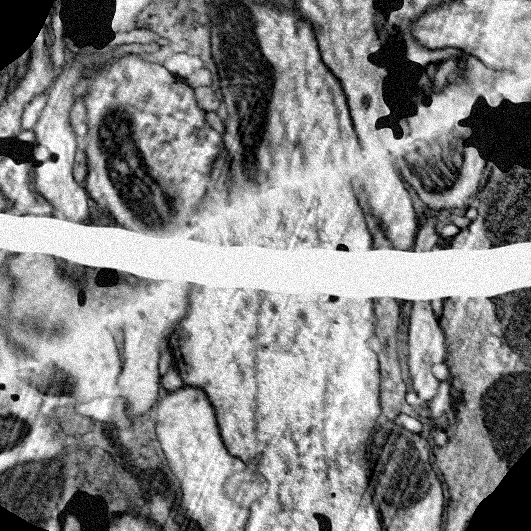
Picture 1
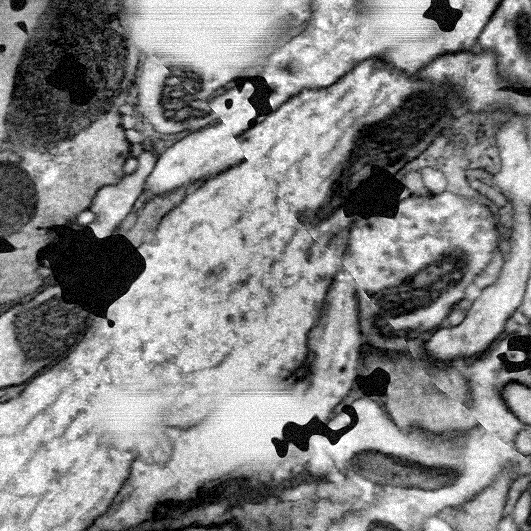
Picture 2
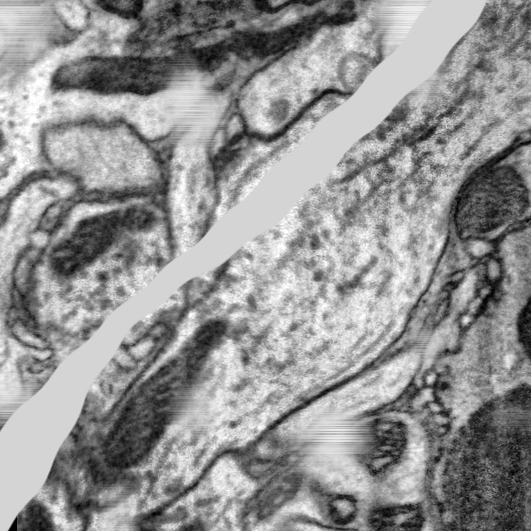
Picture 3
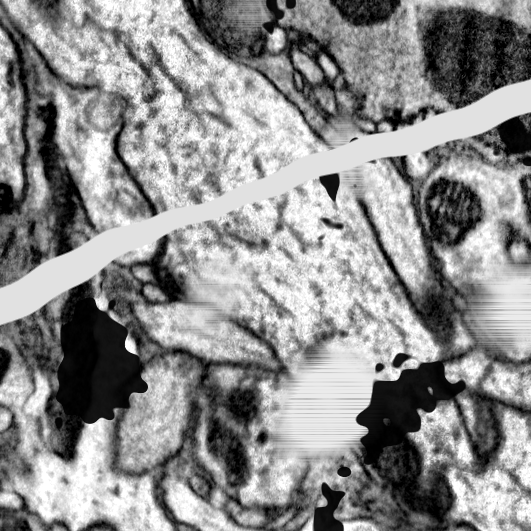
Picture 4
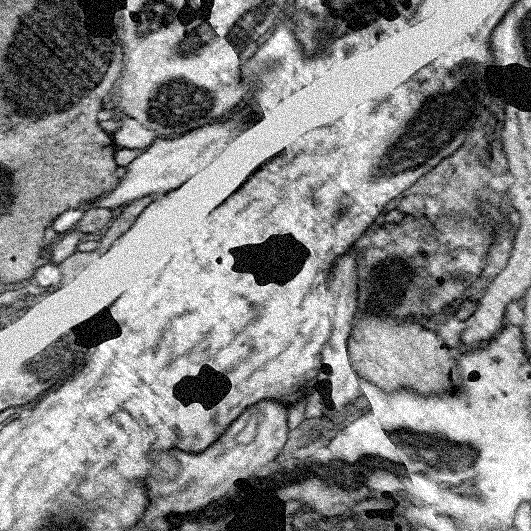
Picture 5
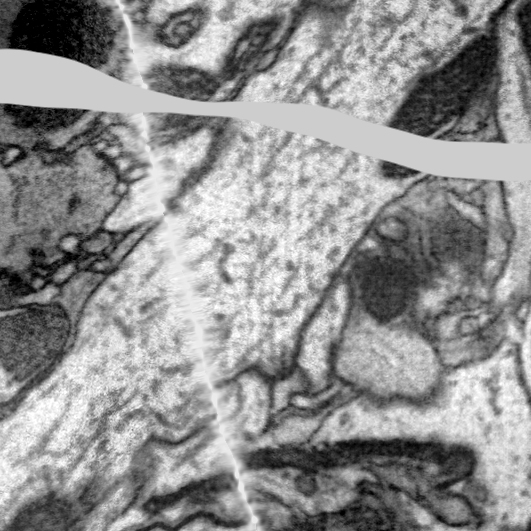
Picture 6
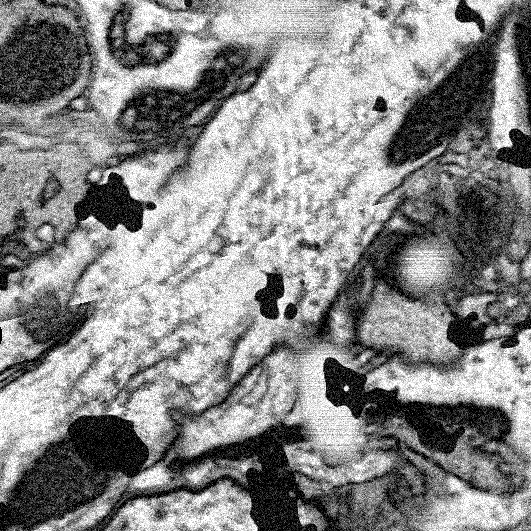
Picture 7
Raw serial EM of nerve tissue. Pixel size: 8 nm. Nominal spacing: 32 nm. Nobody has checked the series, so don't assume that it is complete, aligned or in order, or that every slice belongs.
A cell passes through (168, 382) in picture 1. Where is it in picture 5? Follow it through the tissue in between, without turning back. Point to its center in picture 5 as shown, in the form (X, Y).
(297, 412)

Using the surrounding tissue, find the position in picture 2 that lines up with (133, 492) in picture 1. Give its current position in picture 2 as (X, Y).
(239, 518)

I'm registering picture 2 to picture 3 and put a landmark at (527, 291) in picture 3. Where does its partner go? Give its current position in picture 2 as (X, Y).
(22, 237)

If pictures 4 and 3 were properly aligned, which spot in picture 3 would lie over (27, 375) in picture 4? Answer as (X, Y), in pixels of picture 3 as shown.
(119, 34)

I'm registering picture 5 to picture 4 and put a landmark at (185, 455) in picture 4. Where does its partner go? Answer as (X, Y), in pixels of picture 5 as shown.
(439, 329)

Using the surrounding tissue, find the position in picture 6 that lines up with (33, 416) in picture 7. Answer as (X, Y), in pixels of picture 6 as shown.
(9, 468)

